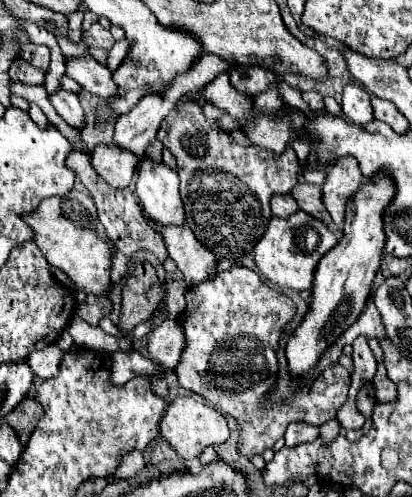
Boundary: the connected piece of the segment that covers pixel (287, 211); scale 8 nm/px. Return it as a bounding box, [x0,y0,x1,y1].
[270,193,298,219]

